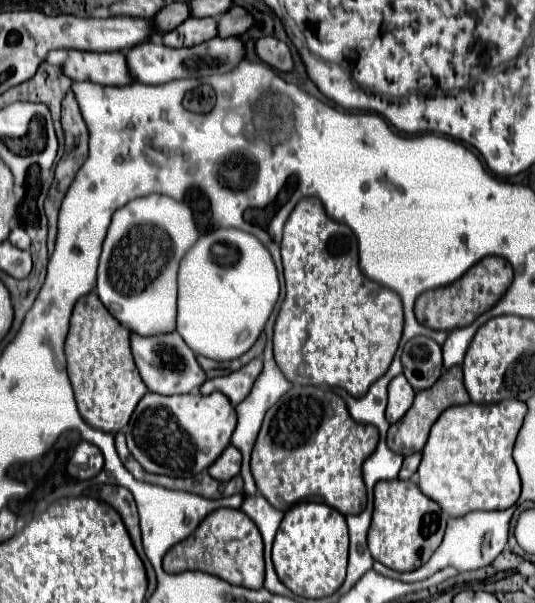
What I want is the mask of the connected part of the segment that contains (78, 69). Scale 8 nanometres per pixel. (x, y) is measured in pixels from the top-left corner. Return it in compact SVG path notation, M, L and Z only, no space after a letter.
M67 50L61 66L63 74L77 82L93 82L103 86L123 86L131 82L123 52L85 52Z

